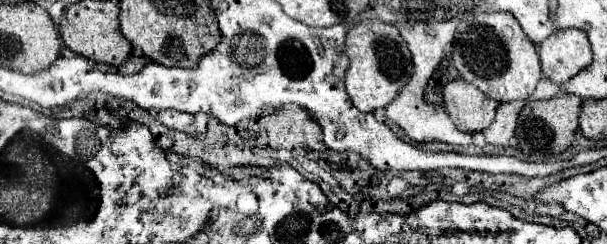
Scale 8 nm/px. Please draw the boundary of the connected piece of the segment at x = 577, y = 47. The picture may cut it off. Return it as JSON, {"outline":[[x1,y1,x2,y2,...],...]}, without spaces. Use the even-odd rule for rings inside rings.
{"outline":[[563,28,537,46,545,78,561,84,591,62,591,44,583,30]]}

